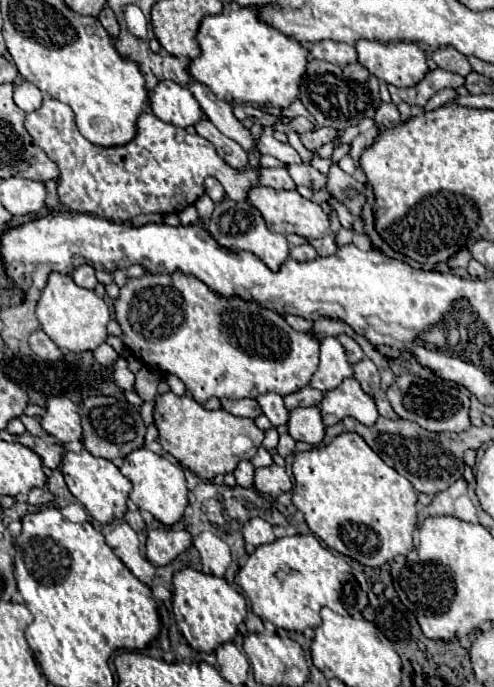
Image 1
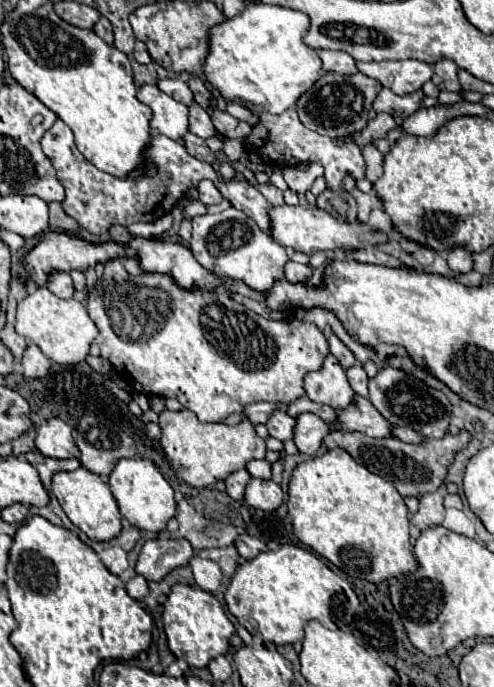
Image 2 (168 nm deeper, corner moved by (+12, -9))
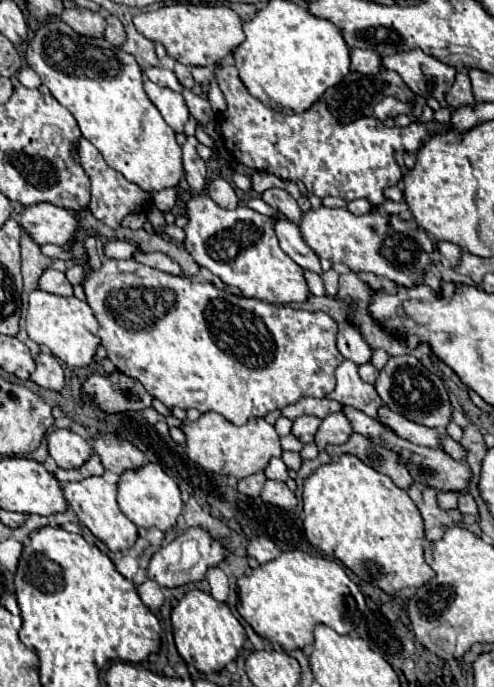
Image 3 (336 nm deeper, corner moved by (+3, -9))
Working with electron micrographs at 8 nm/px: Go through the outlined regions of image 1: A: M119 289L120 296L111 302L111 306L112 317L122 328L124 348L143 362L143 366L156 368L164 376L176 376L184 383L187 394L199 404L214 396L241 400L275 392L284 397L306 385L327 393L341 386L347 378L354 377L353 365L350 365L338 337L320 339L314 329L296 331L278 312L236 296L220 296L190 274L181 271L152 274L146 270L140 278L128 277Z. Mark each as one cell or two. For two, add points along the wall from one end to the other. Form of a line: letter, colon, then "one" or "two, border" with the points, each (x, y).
A: two, border (321, 339), (318, 349), (318, 363), (309, 379), (309, 385)

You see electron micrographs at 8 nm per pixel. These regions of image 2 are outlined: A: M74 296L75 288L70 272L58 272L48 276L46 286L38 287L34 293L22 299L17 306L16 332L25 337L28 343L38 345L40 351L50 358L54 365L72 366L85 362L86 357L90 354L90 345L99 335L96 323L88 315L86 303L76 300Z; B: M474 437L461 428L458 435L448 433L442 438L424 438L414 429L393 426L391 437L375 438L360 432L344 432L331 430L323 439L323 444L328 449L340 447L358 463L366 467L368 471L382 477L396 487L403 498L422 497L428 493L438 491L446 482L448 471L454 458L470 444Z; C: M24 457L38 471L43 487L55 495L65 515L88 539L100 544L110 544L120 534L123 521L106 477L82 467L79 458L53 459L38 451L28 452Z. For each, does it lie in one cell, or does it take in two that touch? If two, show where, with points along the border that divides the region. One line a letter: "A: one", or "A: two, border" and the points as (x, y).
A: two, border (44, 286), (61, 298), (73, 297)
B: two, border (391, 436), (396, 436), (405, 442), (414, 443), (425, 439)
C: two, border (80, 466), (78, 465), (73, 470), (58, 470), (51, 477), (50, 490)

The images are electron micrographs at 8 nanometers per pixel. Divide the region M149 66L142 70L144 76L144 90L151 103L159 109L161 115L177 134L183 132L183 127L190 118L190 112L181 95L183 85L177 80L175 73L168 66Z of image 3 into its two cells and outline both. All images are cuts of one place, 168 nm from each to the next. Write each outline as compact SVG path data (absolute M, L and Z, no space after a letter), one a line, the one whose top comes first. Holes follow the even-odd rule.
M164 65L160 66L149 66L148 69L142 70L142 75L145 79L156 83L160 87L169 87L173 91L181 92L183 90L183 85L177 80L175 73L168 66L168 69L163 69Z
M149 79L144 80L144 90L151 103L161 112L165 123L176 134L181 134L185 123L190 118L189 109L181 92L173 91L169 87L160 87Z

